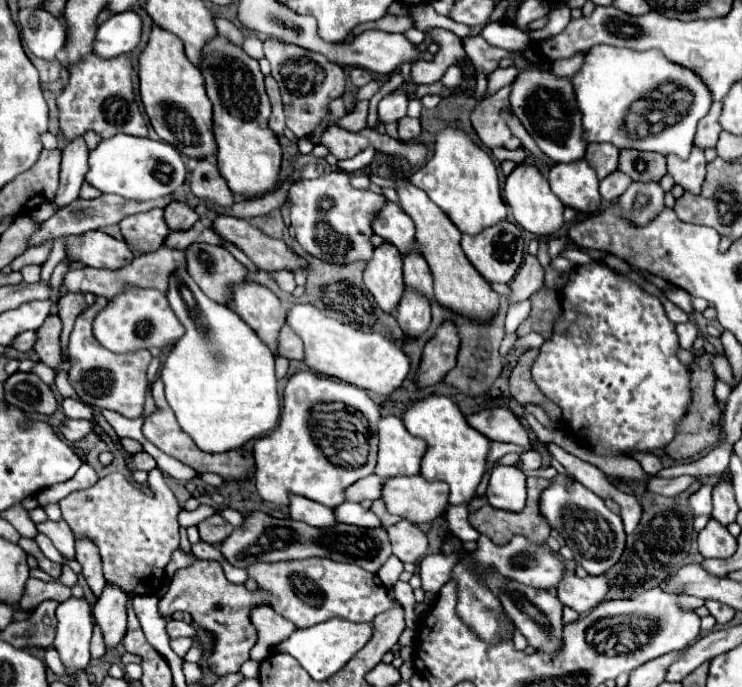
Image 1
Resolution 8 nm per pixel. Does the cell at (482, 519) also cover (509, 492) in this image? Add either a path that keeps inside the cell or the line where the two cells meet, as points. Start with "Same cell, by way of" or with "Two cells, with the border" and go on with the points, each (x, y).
Two cells, with the border (488, 504), (490, 504), (493, 508), (502, 511), (521, 513), (522, 509), (524, 509), (527, 503), (527, 476)

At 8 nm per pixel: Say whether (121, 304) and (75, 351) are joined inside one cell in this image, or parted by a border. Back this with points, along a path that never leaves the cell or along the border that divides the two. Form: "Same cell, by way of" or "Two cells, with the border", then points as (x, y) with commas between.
Two cells, with the border (107, 300), (106, 306), (103, 306), (98, 311), (98, 314), (95, 314), (92, 321), (94, 337), (106, 349), (114, 353), (129, 354)

